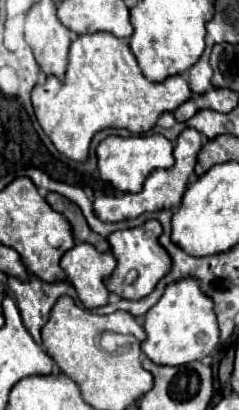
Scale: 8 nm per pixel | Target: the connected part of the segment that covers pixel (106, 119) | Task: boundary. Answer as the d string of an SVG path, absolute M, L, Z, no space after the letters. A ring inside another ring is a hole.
M95 32L95 34L79 36L71 44L69 66L67 66L65 78L63 80L47 78L47 82L43 86L35 86L31 92L37 122L41 124L43 132L49 136L53 146L73 162L87 160L89 144L97 132L101 132L105 128L125 128L133 134L145 134L155 126L157 118L163 112L173 112L189 98L191 98L191 88L183 76L179 76L179 74L169 76L167 80L163 80L159 84L149 82L143 76L141 68L137 66L137 60L135 60L129 44L125 42L125 38L117 38L109 32Z

